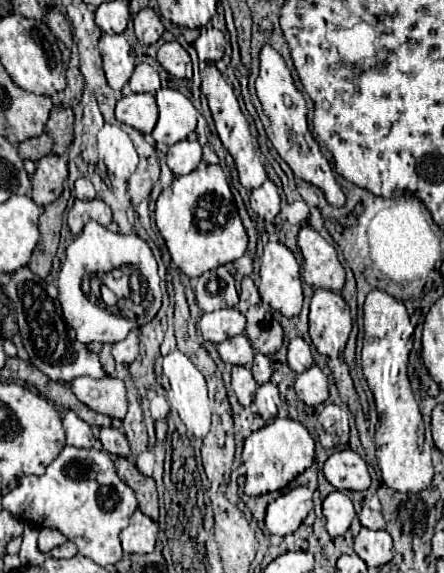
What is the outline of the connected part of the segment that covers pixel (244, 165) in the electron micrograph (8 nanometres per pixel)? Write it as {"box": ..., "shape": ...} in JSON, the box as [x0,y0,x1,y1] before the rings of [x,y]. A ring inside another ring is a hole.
{"box":[201,64,267,190],"shape":[[[209,64],[203,72],[203,84],[201,84],[201,92],[207,96],[213,120],[215,120],[215,128],[219,132],[219,138],[223,142],[223,146],[227,148],[227,152],[233,156],[237,172],[239,172],[239,180],[243,184],[243,188],[251,190],[251,188],[259,188],[259,184],[263,184],[263,180],[267,180],[267,172],[261,164],[261,160],[255,154],[255,146],[253,146],[253,136],[249,132],[249,122],[243,116],[239,102],[233,94],[233,88],[223,80],[221,72],[215,68],[215,64]]]}

